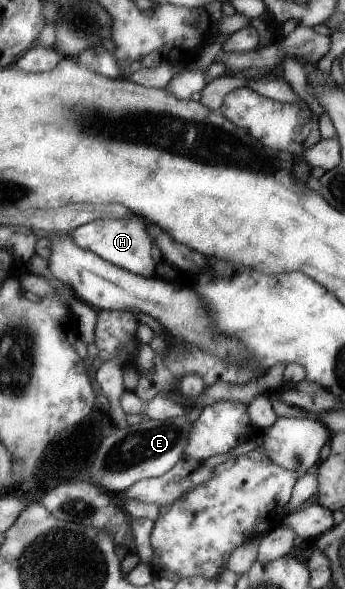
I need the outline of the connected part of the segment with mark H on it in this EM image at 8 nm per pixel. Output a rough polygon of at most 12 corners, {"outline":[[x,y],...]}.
{"outline":[[133,212],[75,229],[81,247],[114,266],[155,276],[164,254]]}

